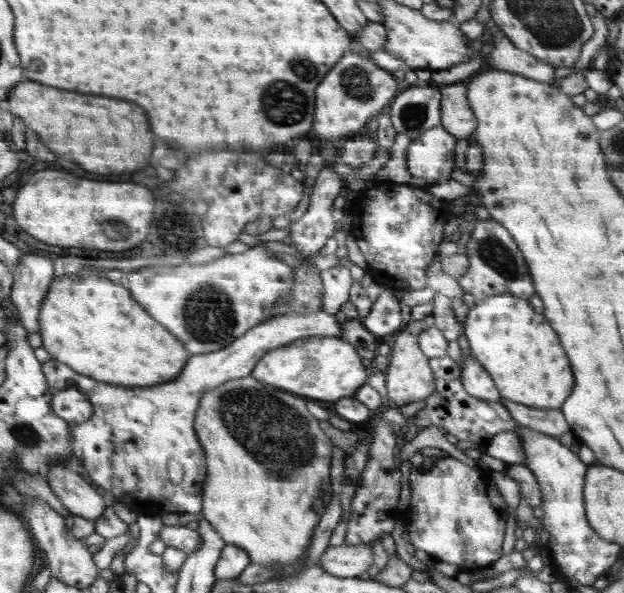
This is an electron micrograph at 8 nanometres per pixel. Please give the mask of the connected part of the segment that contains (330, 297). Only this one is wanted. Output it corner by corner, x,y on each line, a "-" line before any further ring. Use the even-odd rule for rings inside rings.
338,265
320,271
321,280
325,286
325,300
322,312
337,314
341,306
349,301
349,290
352,276
348,268

